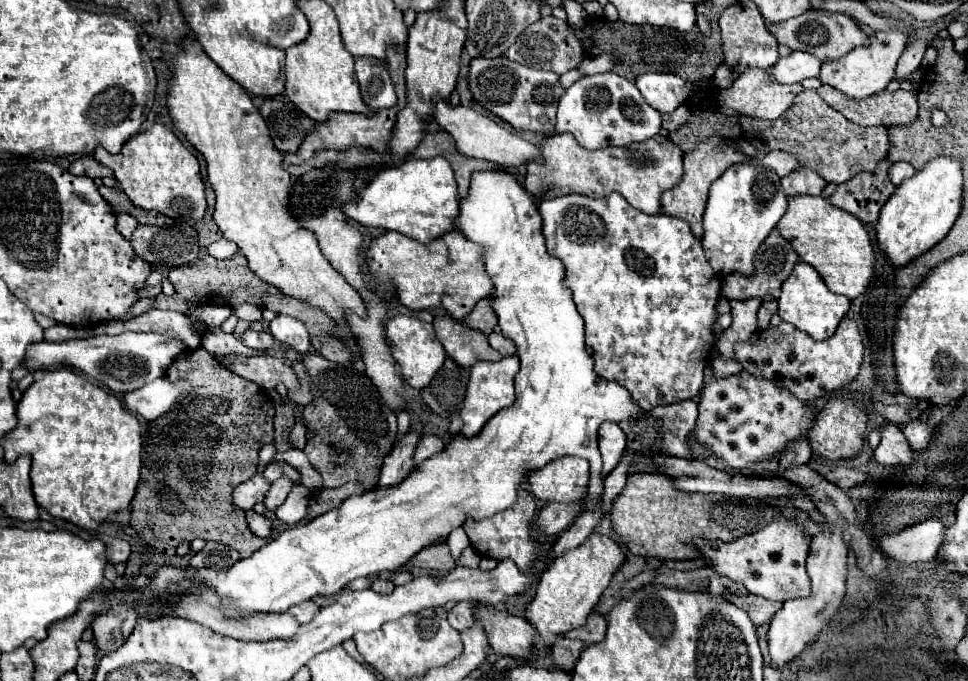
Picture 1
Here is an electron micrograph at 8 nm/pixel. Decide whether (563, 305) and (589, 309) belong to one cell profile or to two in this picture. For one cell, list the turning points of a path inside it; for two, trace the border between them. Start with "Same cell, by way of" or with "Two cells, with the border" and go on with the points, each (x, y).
Two cells, with the border (542, 229), (547, 251), (552, 256), (559, 258), (565, 266), (566, 284), (572, 291), (572, 298), (584, 321), (586, 347)

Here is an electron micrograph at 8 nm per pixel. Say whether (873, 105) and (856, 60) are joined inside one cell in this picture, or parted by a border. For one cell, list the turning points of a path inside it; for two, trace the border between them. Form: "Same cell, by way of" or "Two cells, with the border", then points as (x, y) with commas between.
Two cells, with the border (823, 83), (829, 84), (831, 87), (837, 88), (840, 92), (846, 94), (846, 96), (858, 100), (886, 89)

